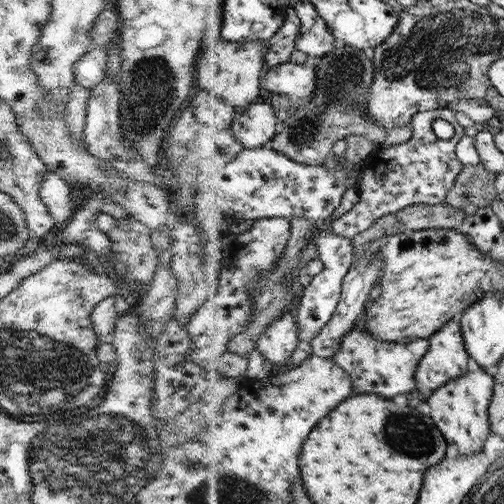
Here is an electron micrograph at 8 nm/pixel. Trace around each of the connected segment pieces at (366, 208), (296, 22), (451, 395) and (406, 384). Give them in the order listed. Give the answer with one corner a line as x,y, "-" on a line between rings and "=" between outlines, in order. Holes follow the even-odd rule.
449,107
418,113
412,126
414,134
407,143
388,148
378,147
372,156
362,163
364,177
357,186
360,200
346,214
329,222
334,232
340,236
354,238
370,230
382,216
397,214
407,206
446,202
450,191
456,186
456,179
463,171
463,164
456,154
456,144
464,136
464,130
460,126
456,111
-
440,118
449,121
455,127
453,139
442,140
434,132
434,122
=
294,5
286,8
287,19
278,35
271,39
272,46
267,54
267,70
292,61
298,50
298,40
302,34
302,19
=
476,365
468,374
433,392
428,399
432,408
431,416
460,455
472,455
484,450
482,444
488,436
488,404
492,398
492,384
492,376
484,367
=
364,314
352,333
343,339
343,350
336,356
335,362
352,374
357,394
372,393
393,399
394,396
414,392
419,386
416,374
424,356
430,351
431,341
421,339
413,344
389,344
371,336
367,330
367,322
368,318

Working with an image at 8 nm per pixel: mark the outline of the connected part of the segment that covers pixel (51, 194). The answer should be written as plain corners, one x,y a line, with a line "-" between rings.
46,168
38,196
56,223
71,220
73,216
74,210
70,206
70,192
73,188
74,184
66,181
58,171

